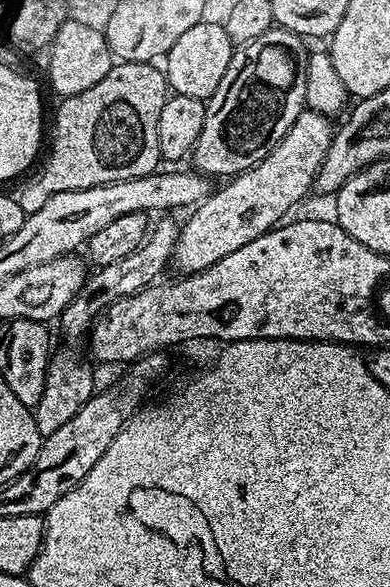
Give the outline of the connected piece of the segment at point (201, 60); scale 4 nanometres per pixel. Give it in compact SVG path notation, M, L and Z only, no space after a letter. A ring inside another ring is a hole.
M221 21L198 22L196 28L188 28L188 32L184 32L184 36L180 36L180 40L176 40L176 44L172 44L172 48L164 55L167 87L175 94L209 100L216 92L216 88L220 88L224 72L232 69L230 61L233 60L234 53L236 53L234 42Z

